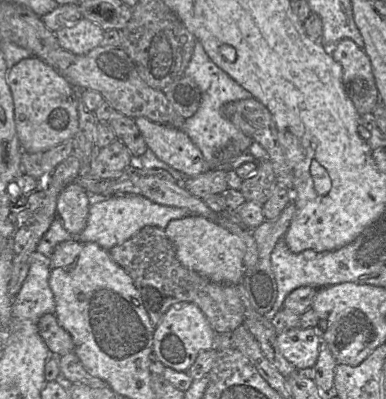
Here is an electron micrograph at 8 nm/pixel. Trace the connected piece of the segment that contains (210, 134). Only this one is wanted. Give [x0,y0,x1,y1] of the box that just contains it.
[180,41,253,170]

